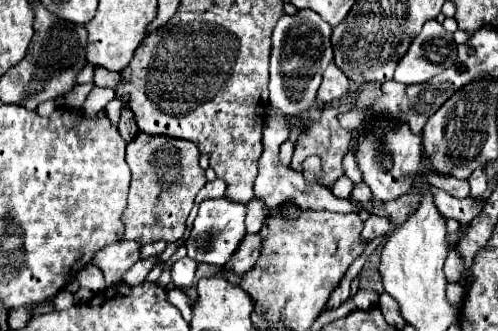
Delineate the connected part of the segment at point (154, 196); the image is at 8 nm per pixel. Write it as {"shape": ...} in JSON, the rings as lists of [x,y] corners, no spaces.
{"shape":[[[139,132],[127,144],[127,164],[133,180],[129,204],[121,216],[125,224],[123,240],[151,244],[157,240],[175,242],[185,234],[185,220],[193,208],[197,192],[205,186],[205,170],[199,166],[199,150],[193,142],[171,136],[149,136]]]}

